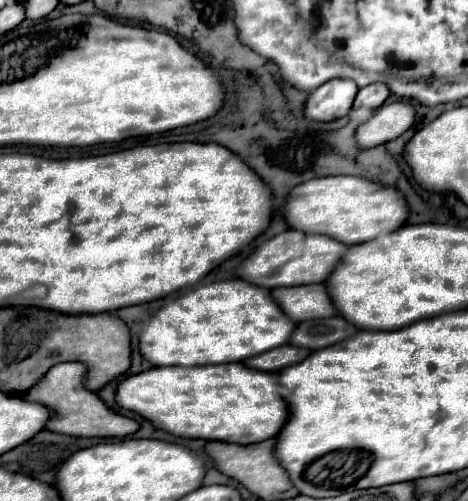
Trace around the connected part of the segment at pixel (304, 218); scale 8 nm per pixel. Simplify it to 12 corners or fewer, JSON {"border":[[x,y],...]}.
{"border":[[327,176],[293,188],[291,228],[357,244],[401,228],[395,186]]}

